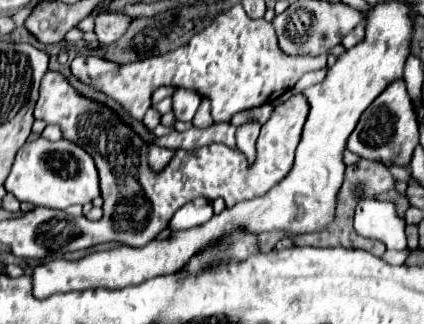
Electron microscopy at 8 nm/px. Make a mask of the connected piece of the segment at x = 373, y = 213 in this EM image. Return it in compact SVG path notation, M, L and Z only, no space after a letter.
M362 200L356 206L354 228L360 236L376 238L386 244L388 250L404 250L406 234L404 220L396 216L396 206L392 202Z

